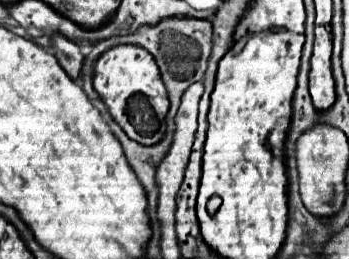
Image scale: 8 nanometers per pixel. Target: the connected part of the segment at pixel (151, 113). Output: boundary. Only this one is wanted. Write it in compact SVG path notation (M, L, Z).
M119 45L109 49L95 63L95 91L109 107L111 117L121 125L129 139L141 145L155 145L163 139L165 115L169 111L167 89L161 81L153 55L137 45Z

